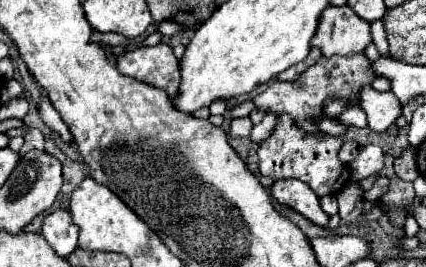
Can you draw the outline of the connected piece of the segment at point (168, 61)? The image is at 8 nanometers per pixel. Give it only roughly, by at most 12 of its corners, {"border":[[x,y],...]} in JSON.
{"border":[[164,43],[128,51],[116,67],[178,93],[180,63]]}

